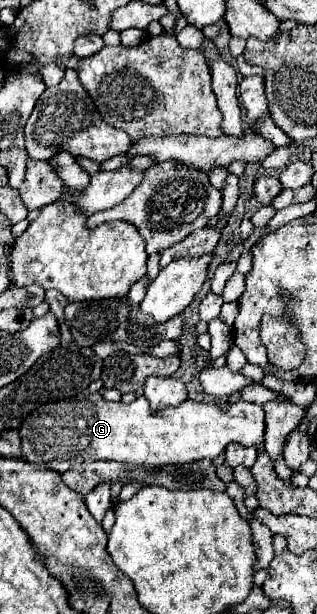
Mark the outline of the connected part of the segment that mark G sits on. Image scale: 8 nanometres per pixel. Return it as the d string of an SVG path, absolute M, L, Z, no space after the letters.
M99 392L85 394L83 398L73 400L57 400L43 404L33 410L19 428L21 436L21 456L27 462L39 464L49 462L53 470L65 472L73 460L77 462L93 462L93 460L115 460L127 464L147 464L147 466L171 466L171 464L189 464L203 458L217 458L227 444L239 442L243 446L257 446L263 442L265 422L263 422L263 406L251 402L237 402L227 406L225 412L219 410L219 402L193 402L185 400L181 406L169 406L161 412L151 412L151 406L145 396L135 398L131 404L123 402L107 402Z

